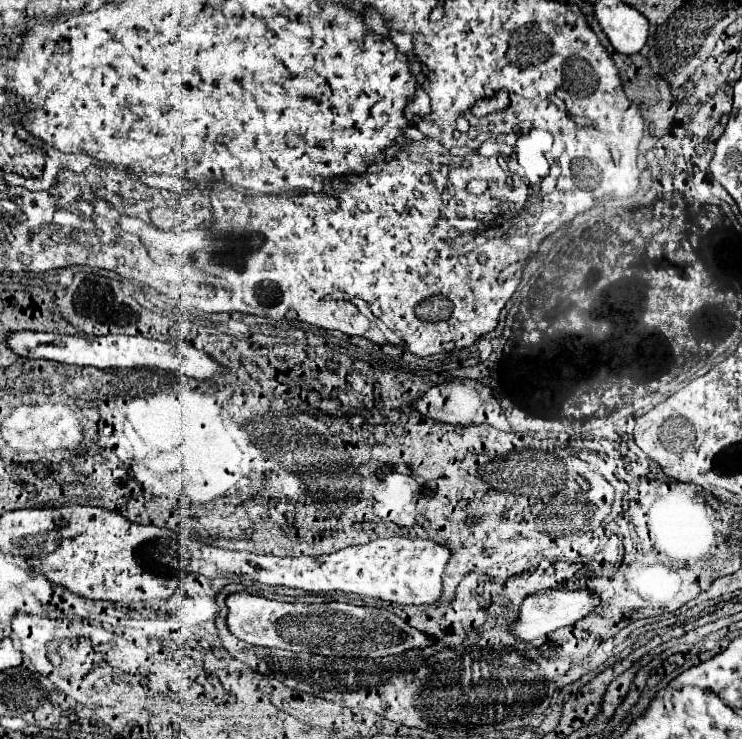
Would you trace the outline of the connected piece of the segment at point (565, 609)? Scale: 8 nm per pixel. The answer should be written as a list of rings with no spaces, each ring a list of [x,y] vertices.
[[[546,589],[546,591],[538,591],[538,593],[532,593],[524,599],[524,603],[520,605],[518,619],[510,625],[510,633],[518,641],[528,643],[528,641],[544,637],[544,635],[548,635],[560,627],[570,627],[570,625],[578,623],[580,619],[588,617],[598,605],[600,605],[600,595],[596,595],[590,589],[578,589],[578,591]]]

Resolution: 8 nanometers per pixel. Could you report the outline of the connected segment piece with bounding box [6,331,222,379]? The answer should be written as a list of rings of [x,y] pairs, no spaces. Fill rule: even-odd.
[[[16,331],[6,335],[6,345],[12,353],[24,359],[48,359],[66,365],[92,365],[98,369],[112,367],[160,367],[182,373],[194,379],[210,379],[222,373],[222,367],[208,357],[204,351],[194,349],[188,343],[164,343],[148,339],[142,335],[62,335],[62,333],[36,333],[36,331]]]

